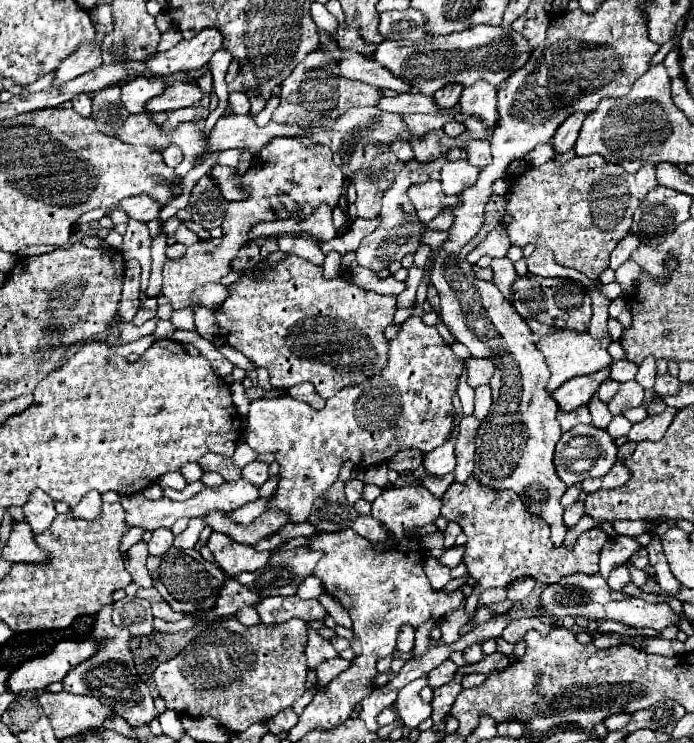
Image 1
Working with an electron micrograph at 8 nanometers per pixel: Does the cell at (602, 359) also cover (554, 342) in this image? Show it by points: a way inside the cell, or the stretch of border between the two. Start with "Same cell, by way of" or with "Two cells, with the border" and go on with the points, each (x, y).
Same cell, by way of (577, 357)

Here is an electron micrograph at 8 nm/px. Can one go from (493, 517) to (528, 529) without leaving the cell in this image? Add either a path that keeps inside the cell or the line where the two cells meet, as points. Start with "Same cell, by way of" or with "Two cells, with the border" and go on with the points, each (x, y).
Same cell, by way of (507, 518), (515, 532)

